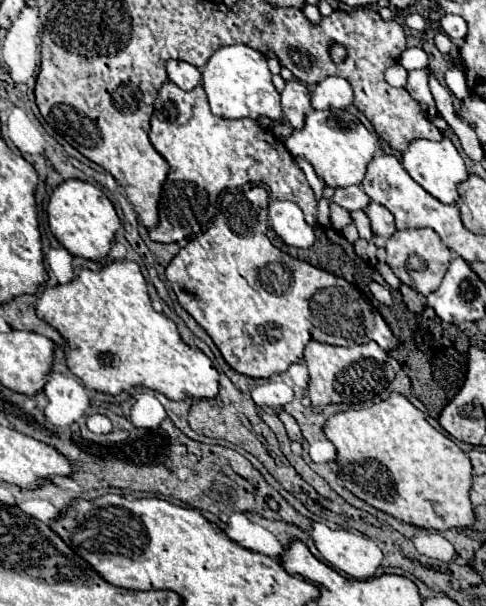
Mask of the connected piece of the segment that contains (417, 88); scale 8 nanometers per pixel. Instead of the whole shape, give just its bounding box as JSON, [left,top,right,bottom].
[405,68,437,122]

